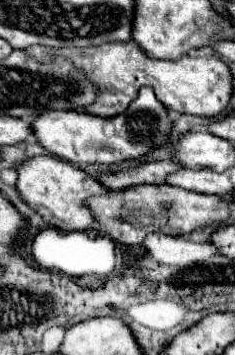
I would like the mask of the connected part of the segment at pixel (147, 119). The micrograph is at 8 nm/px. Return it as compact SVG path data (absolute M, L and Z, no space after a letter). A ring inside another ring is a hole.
M141 88L139 98L129 106L127 112L111 120L101 120L99 116L89 116L77 110L51 110L41 112L31 122L35 140L51 154L73 164L105 164L113 166L117 162L139 158L151 148L161 146L169 138L171 120L167 118L167 108L157 104L151 88Z

